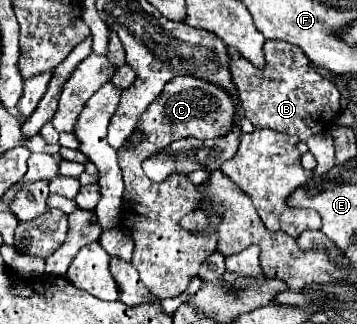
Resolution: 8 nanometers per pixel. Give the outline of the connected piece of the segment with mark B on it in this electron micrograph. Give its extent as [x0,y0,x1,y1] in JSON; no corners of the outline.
[231,39,341,141]

